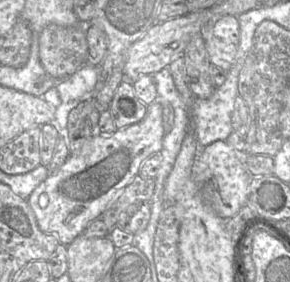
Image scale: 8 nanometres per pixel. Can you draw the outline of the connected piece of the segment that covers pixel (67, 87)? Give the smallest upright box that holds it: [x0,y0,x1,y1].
[55,64,100,103]

